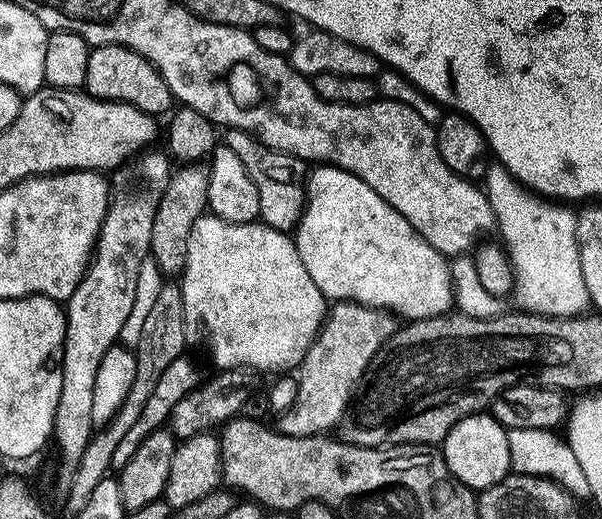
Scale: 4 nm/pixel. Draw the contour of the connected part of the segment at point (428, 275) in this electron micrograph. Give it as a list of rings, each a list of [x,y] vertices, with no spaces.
[[[332,166],[314,169],[309,180],[307,176],[305,215],[295,229],[295,243],[303,266],[307,266],[307,274],[315,278],[315,286],[319,286],[326,301],[380,308],[405,322],[450,315],[455,308],[455,293],[453,270],[447,257],[421,239],[403,214],[383,202],[383,198],[355,174]]]

